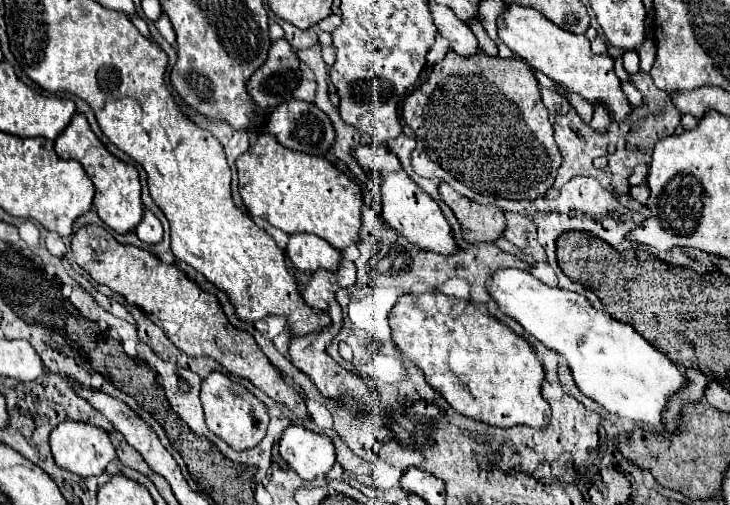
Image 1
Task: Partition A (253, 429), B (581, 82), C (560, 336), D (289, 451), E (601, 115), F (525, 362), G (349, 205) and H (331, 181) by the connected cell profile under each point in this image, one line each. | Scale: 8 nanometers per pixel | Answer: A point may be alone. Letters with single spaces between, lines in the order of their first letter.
A
B
C
D
E
F
G H

